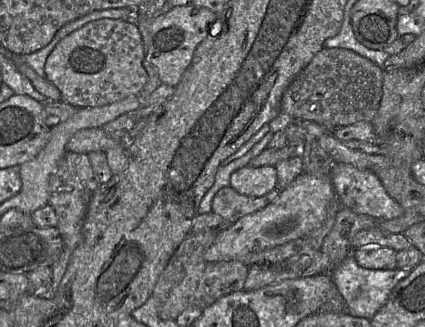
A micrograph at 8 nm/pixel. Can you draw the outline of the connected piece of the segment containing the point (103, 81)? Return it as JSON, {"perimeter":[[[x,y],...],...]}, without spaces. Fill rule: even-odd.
{"perimeter":[[[104,18],[87,23],[55,46],[46,60],[45,78],[60,91],[60,101],[76,108],[100,107],[140,94],[148,81],[143,59],[144,43],[137,23]]]}

